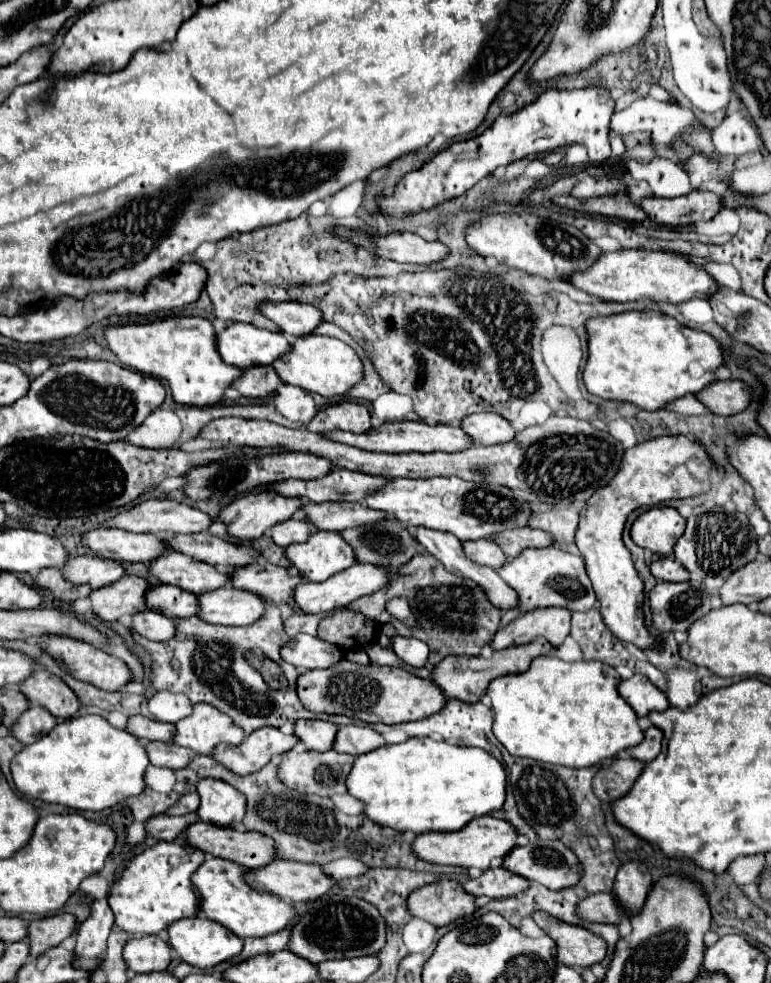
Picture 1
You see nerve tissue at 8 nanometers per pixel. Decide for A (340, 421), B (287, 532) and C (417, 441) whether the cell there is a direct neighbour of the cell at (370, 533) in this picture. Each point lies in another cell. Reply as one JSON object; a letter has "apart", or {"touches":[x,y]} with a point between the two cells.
{"A":"apart","B":"apart","C":"apart"}

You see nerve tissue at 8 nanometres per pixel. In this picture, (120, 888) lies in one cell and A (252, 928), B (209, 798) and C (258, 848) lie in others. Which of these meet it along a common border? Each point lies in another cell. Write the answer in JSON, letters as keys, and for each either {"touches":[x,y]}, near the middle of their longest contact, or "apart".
{"A":{"touches":[193,883]},"B":"apart","C":{"touches":[192,846]}}

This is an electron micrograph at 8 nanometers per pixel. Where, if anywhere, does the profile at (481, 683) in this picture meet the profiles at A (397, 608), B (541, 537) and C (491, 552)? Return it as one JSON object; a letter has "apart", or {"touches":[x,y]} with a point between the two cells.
{"A":"apart","B":"apart","C":"apart"}

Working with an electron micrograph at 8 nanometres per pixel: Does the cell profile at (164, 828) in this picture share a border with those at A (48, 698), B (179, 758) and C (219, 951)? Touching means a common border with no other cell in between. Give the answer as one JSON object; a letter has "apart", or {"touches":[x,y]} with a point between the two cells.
{"A":"apart","B":"apart","C":"apart"}

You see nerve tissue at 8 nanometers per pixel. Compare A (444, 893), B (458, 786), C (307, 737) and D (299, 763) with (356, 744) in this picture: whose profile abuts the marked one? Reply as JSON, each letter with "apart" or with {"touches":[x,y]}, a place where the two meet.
{"A":"apart","B":{"touches":[370,751]},"C":{"touches":[333,737]},"D":{"touches":[343,752]}}

